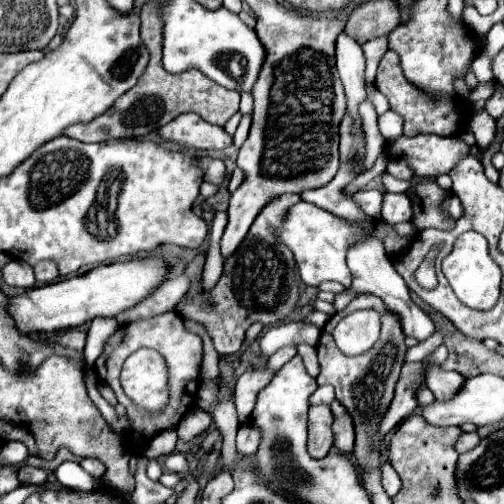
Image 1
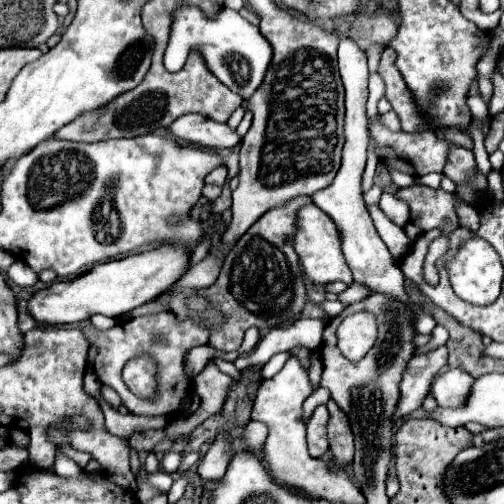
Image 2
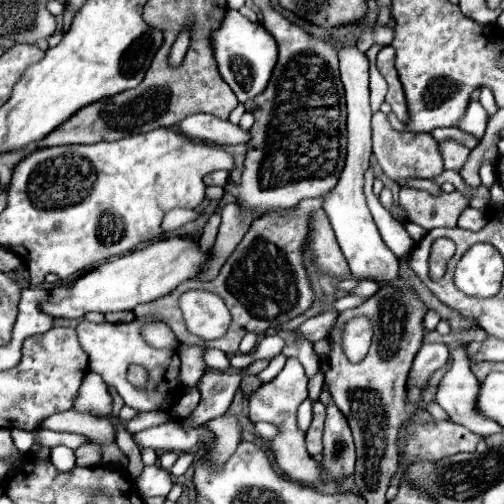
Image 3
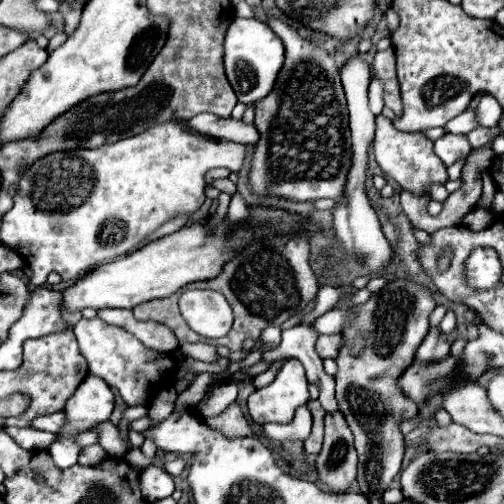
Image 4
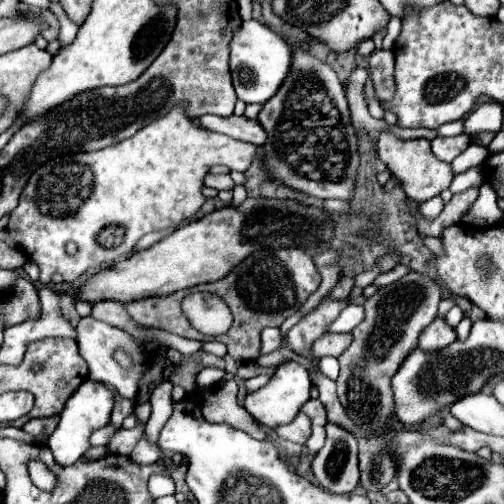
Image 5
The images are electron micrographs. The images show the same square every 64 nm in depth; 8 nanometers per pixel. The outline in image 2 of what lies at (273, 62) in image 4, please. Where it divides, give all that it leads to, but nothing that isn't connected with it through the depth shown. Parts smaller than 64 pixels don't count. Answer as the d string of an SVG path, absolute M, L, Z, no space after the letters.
M182 6L176 10L170 42L164 54L166 70L168 72L182 70L192 50L200 50L210 72L244 100L250 98L252 92L256 92L256 88L260 88L264 72L268 70L268 64L272 60L272 48L268 40L264 40L264 36L260 34L260 28L252 26L246 18L242 18L236 10L230 8L220 10L216 20L210 20L204 12L200 12L200 8L194 6Z

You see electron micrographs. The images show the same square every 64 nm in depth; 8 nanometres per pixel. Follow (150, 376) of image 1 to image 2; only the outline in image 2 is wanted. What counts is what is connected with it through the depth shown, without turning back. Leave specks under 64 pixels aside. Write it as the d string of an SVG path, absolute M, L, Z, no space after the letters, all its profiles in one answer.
M138 356L124 366L124 382L140 398L152 398L156 392L156 364L148 356Z

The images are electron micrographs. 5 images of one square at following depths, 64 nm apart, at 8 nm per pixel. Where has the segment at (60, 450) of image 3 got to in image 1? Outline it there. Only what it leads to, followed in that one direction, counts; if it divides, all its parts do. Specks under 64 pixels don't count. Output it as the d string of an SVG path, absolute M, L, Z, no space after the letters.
M62 462L56 470L56 480L72 490L86 490L86 492L92 492L100 486L100 480L92 478L88 472L82 470L80 464L76 462Z

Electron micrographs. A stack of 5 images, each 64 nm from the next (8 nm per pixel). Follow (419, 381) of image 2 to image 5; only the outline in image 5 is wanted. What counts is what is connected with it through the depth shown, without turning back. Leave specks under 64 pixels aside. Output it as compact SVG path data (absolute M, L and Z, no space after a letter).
M436 316L426 328L424 332L420 332L420 348L422 350L440 350L448 344L452 344L456 340L456 332L452 326L446 324L446 318Z

